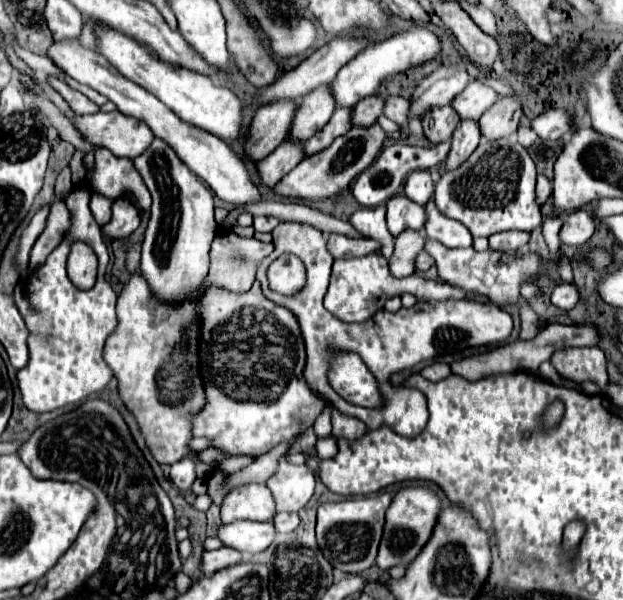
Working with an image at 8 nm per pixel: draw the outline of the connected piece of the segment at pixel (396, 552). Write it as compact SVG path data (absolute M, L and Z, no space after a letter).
M422 486L402 488L394 496L388 508L388 528L384 528L384 540L380 542L380 550L378 550L378 560L376 560L378 568L390 570L392 566L412 564L412 560L428 544L428 538L432 538L432 530L440 514L440 506L442 506L440 498L430 488L422 488Z

